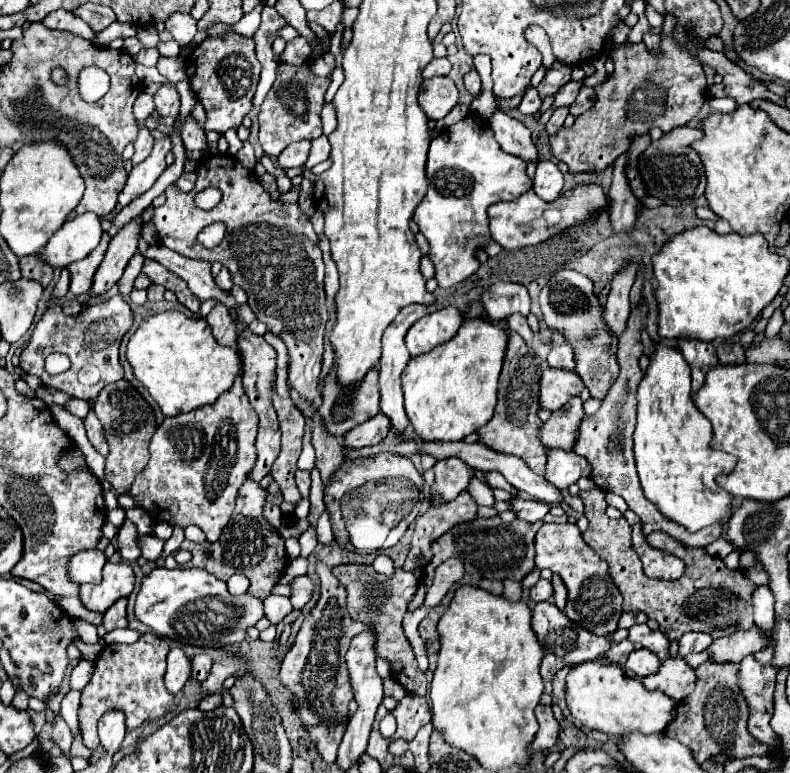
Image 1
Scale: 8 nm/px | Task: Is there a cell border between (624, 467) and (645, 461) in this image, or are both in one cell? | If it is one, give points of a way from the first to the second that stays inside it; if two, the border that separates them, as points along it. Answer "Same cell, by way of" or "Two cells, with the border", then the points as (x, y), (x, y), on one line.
Two cells, with the border (636, 408), (637, 421), (633, 432), (633, 454), (637, 474), (639, 475), (644, 495), (657, 505), (657, 510), (660, 510), (661, 514)

